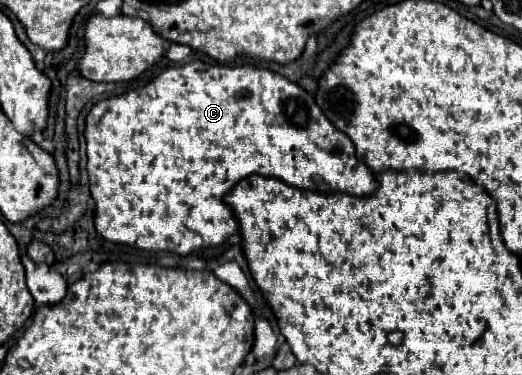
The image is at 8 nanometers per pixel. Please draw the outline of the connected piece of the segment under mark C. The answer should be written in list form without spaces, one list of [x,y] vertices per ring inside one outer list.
[[[194,60],[186,66],[172,66],[164,70],[160,76],[156,76],[150,84],[146,84],[142,90],[132,90],[126,94],[120,94],[110,100],[98,102],[90,112],[86,120],[86,154],[88,154],[88,174],[90,174],[90,192],[96,202],[96,230],[102,238],[116,242],[116,244],[130,244],[142,250],[166,250],[174,252],[178,256],[192,254],[200,248],[216,248],[224,244],[234,232],[238,232],[238,220],[230,206],[224,202],[224,194],[228,194],[240,180],[244,180],[250,174],[260,176],[272,176],[278,180],[284,180],[290,186],[312,190],[312,192],[346,192],[352,196],[366,196],[372,194],[378,188],[378,180],[374,178],[374,172],[356,158],[354,144],[346,134],[342,134],[320,110],[314,96],[306,92],[302,86],[290,82],[282,74],[254,68],[254,66],[236,66],[230,68],[226,64],[206,64],[202,60]]]

